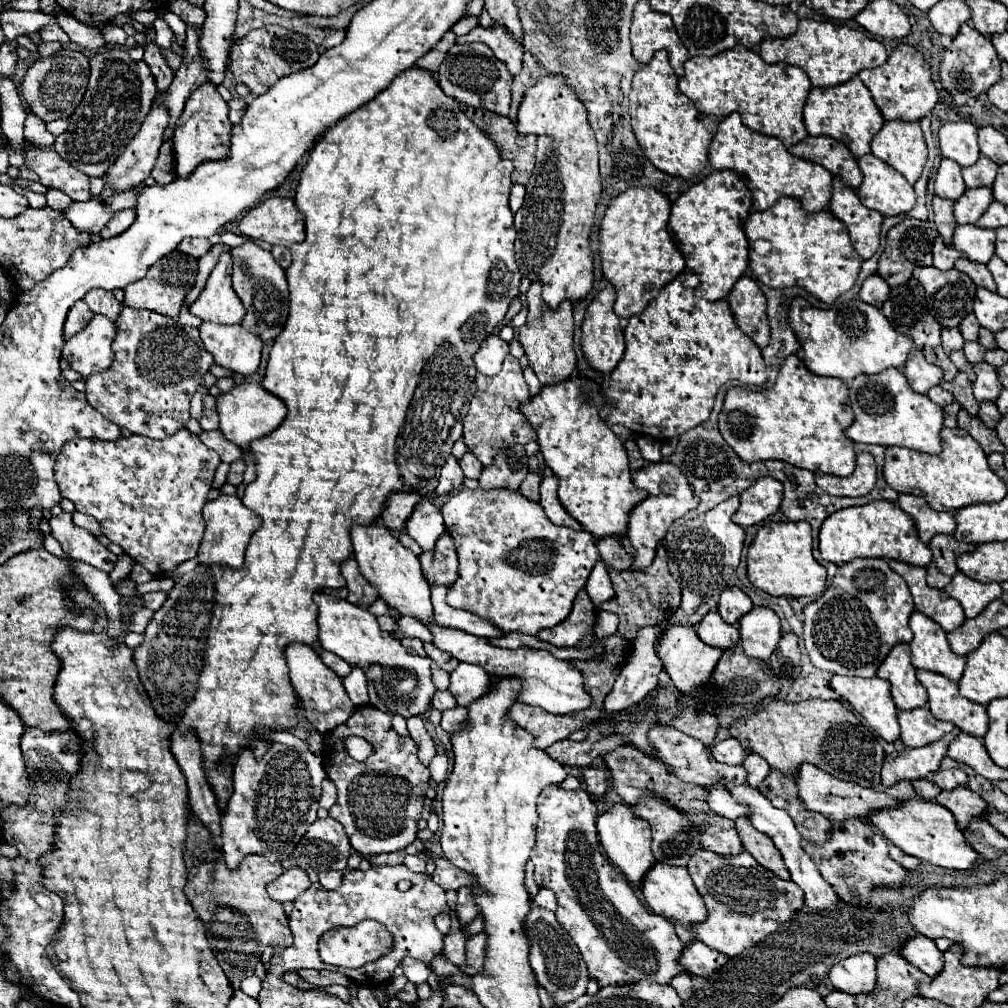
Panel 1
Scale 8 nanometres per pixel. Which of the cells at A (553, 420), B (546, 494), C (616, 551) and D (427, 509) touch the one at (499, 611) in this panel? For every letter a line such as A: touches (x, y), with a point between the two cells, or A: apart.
A: touches (589, 532)
B: touches (554, 522)
C: touches (596, 548)
D: touches (443, 519)

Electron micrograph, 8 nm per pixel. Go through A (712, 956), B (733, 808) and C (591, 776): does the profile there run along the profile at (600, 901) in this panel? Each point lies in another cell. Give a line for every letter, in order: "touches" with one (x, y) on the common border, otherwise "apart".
A: touches (677, 961)
B: apart
C: touches (590, 794)

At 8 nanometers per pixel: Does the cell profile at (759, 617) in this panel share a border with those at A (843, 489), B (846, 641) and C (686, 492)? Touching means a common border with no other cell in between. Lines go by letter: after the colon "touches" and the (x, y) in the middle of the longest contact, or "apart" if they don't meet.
A: apart
B: apart
C: apart

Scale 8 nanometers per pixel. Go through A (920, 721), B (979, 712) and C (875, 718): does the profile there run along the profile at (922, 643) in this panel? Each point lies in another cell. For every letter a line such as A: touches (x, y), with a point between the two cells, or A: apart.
A: apart
B: touches (938, 672)
C: apart

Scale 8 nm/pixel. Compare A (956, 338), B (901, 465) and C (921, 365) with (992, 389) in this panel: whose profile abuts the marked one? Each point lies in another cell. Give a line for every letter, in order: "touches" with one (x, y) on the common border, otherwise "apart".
A: apart
B: apart
C: apart

